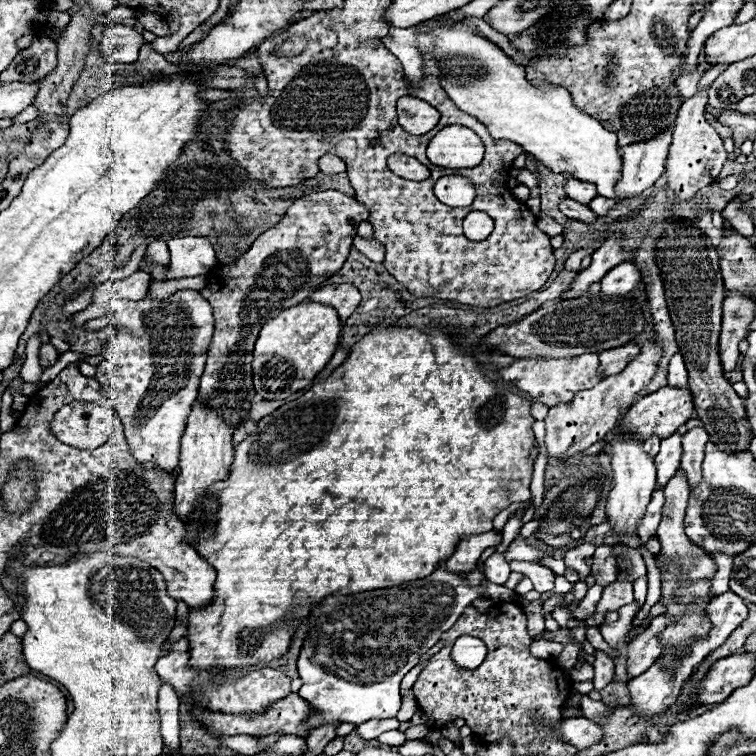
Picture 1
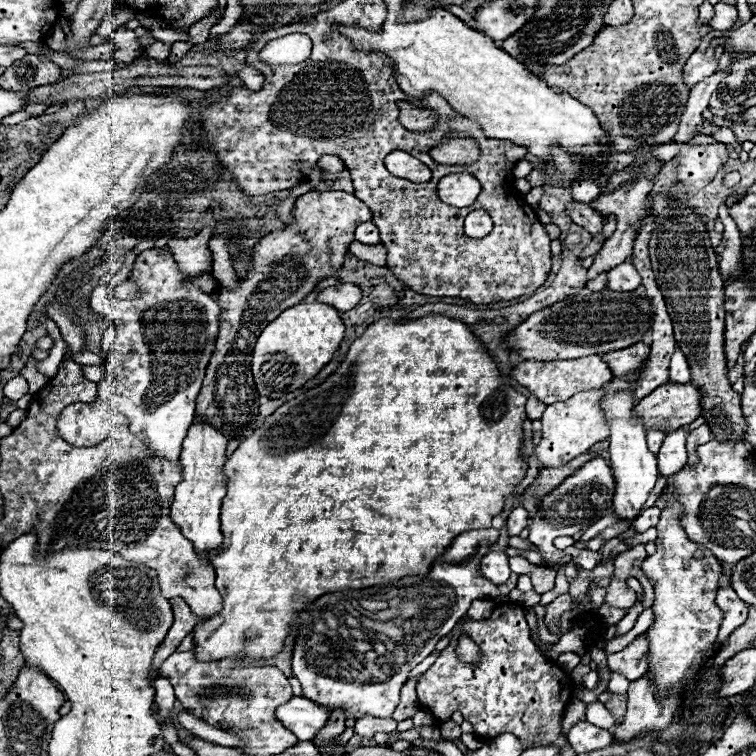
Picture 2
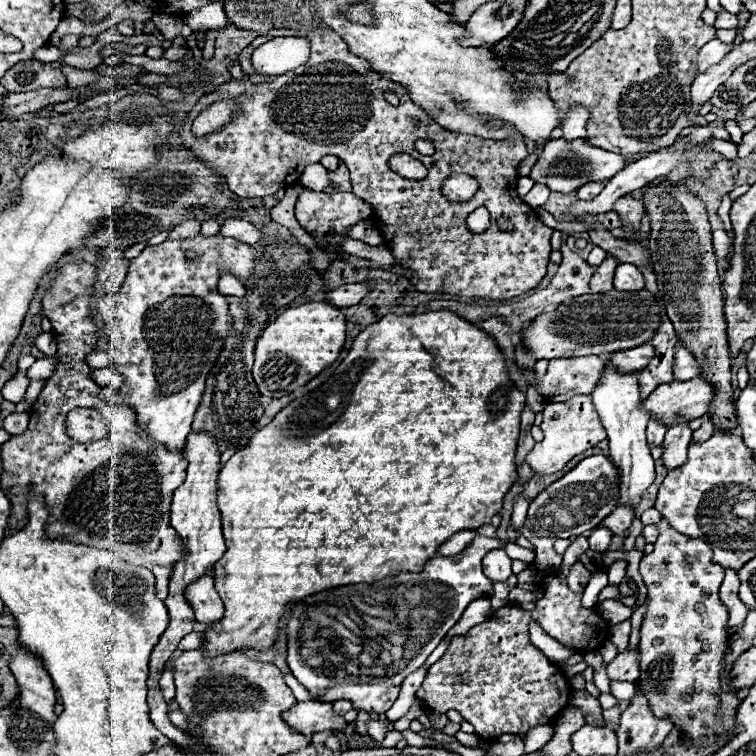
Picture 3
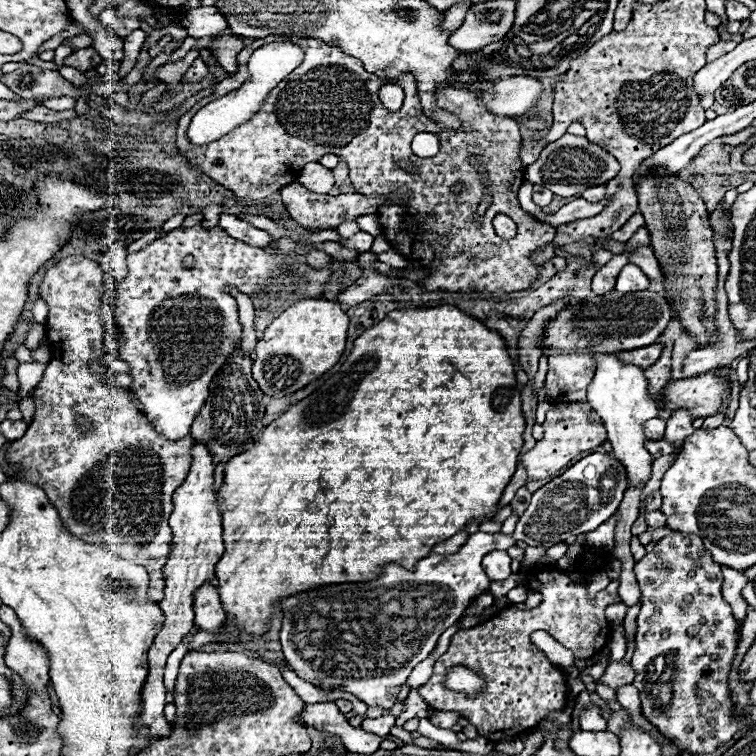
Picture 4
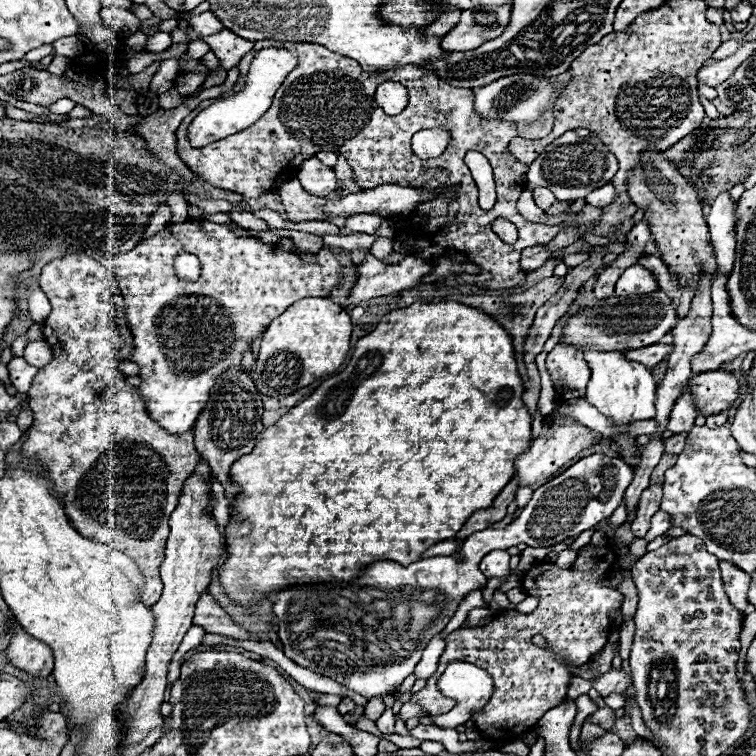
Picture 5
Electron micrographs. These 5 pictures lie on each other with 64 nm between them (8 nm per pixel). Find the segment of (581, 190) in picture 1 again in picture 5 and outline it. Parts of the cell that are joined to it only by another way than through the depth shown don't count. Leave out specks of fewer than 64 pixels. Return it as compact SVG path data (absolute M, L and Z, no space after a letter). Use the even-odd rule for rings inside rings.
M606 184L606 188L598 188L586 196L586 202L592 206L598 206L598 208L604 208L604 206L612 204L614 200L616 200L614 184Z

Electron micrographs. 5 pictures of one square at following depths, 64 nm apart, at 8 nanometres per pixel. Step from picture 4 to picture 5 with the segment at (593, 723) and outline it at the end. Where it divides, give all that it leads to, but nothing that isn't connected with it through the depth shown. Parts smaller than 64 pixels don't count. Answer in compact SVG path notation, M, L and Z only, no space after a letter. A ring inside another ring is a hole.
M584 722L584 724L582 724L580 740L582 740L582 742L592 742L592 740L596 740L596 738L598 738L598 736L602 736L602 734L604 734L604 730L602 730L600 726L590 724L590 722Z

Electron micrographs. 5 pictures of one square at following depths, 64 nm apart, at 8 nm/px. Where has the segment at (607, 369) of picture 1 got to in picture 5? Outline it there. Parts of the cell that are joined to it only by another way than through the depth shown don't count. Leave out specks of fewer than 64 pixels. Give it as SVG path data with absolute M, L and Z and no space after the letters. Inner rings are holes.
M652 344L650 348L638 348L634 352L624 352L628 360L640 362L646 368L654 368L658 362L662 362L670 352L674 350L674 344Z

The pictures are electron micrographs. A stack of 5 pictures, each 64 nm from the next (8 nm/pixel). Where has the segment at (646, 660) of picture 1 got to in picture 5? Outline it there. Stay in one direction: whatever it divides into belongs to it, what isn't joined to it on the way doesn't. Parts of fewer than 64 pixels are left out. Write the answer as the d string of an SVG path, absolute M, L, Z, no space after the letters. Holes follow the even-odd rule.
M610 670L602 678L598 678L592 688L598 692L600 698L606 698L610 694L622 694L630 686L630 676L624 670Z

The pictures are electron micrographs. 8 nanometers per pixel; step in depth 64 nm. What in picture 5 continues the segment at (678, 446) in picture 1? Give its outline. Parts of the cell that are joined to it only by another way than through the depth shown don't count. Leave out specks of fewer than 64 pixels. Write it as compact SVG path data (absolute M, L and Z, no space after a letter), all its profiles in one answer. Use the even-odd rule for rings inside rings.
M686 392L682 394L674 408L672 408L672 414L670 414L670 424L668 424L668 430L672 430L674 434L680 434L680 432L688 432L692 426L694 426L694 420L698 416L698 408L692 400L692 394Z

